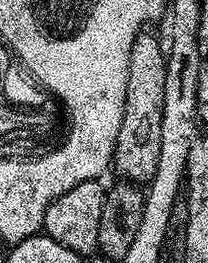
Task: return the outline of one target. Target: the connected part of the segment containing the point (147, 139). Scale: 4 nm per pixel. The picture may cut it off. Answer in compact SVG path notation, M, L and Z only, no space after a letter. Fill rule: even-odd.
M145 30L134 38L134 46L130 52L130 66L126 78L126 106L122 110L122 126L118 130L116 149L112 155L112 164L121 172L125 181L141 186L151 184L158 170L158 158L162 154L162 118L166 102L166 74L168 73L168 57L166 48L160 45L156 36Z

